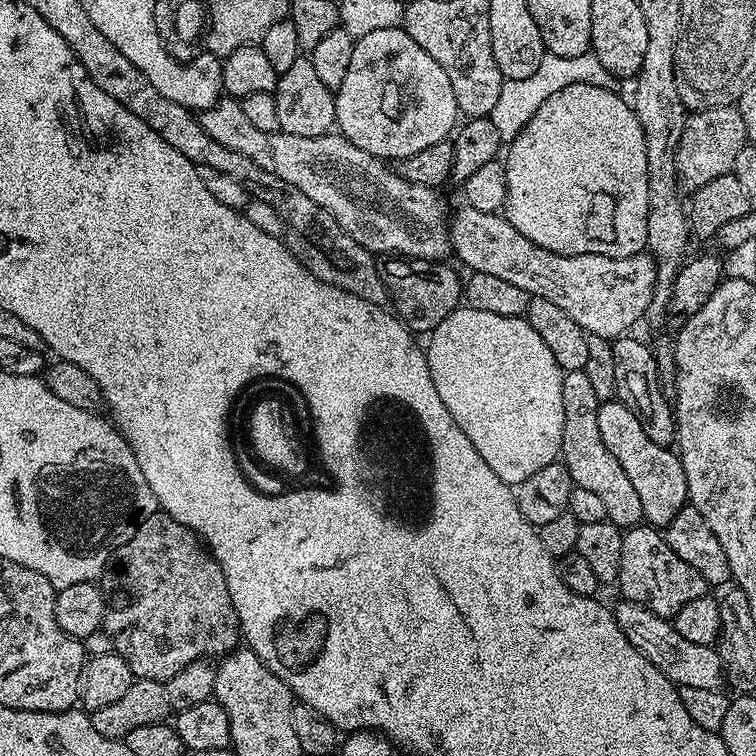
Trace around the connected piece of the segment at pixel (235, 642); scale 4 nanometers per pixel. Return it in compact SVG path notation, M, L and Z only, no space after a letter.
M163 510L151 512L136 525L130 542L118 546L102 577L104 622L102 629L112 637L114 650L130 666L133 677L166 682L190 662L223 658L241 643L240 623L230 602L226 578L196 533Z

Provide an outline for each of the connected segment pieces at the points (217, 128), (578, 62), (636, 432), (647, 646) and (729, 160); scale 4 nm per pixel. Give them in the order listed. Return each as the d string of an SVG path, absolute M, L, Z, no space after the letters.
M221 98L216 101L213 108L203 109L198 119L202 130L210 134L210 138L222 142L222 146L230 146L230 150L238 150L238 154L246 154L262 170L270 170L270 174L278 174L282 182L290 182L310 202L322 206L336 219L338 226L354 238L366 251L373 254L391 254L393 256L407 256L408 258L422 258L423 260L445 259L449 255L450 241L448 238L448 225L450 223L450 208L444 205L441 194L435 188L418 186L414 182L406 182L385 161L377 160L366 150L354 146L346 137L339 134L315 136L314 138L298 138L294 134L285 132L267 132L257 130L246 119L240 100L236 98Z
M591 51L578 54L578 58L562 58L561 56L546 54L542 58L542 62L538 62L538 70L534 70L534 74L530 74L530 78L505 80L502 91L498 93L498 103L494 105L494 110L490 117L494 122L494 130L498 130L501 141L512 141L526 126L526 122L530 122L530 118L534 118L534 113L538 111L538 106L542 106L542 102L546 102L546 98L550 98L550 94L558 94L558 90L575 84L589 84L590 86L615 89L618 80L617 77L610 74L610 70L606 70L606 66L602 66L602 62L598 62L598 58L593 56Z
M617 399L601 403L598 431L602 434L602 442L606 442L606 450L614 454L622 470L626 470L626 478L634 485L634 491L642 501L644 520L652 526L667 526L674 514L689 503L688 483L679 455L671 447L653 442L646 430L642 430L642 422L638 422L628 407Z
M626 599L615 605L616 625L626 634L631 644L643 654L666 678L677 686L698 686L698 690L719 689L725 679L724 664L720 661L719 651L713 645L698 646L698 642L689 642L682 638L678 630L674 630L671 619L654 614L654 610L646 610L646 606L638 606L638 602Z
M727 104L693 111L684 121L682 138L676 151L676 173L681 189L695 190L706 186L706 182L714 182L714 178L729 175L734 158L738 158L738 150L748 143L746 122L742 122L739 107Z

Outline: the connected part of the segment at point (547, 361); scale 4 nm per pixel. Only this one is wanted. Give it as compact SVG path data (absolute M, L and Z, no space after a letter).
M461 306L453 310L446 318L442 318L440 325L432 331L427 340L426 355L430 366L430 378L434 378L434 386L438 389L446 410L450 410L450 418L458 422L462 434L466 434L466 438L474 442L474 450L482 454L482 462L486 462L486 466L490 466L490 470L494 470L494 474L498 474L502 482L513 486L526 482L530 474L538 474L542 466L553 463L559 457L562 446L562 378L565 372L560 369L558 362L554 362L554 354L550 354L546 342L542 342L542 338L534 330L534 326L530 326L527 318L524 316L506 318L502 314L490 314L486 310L474 310Z

